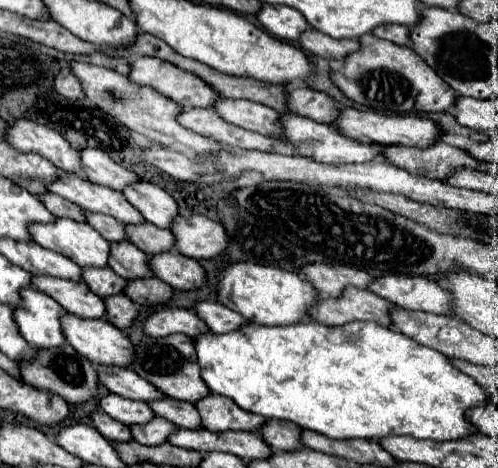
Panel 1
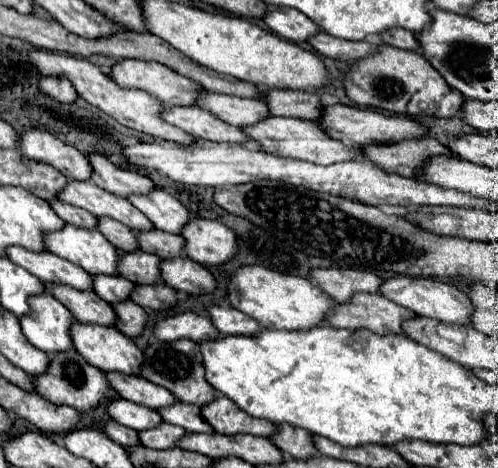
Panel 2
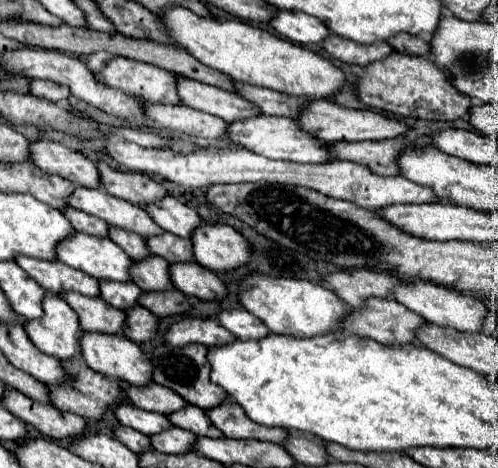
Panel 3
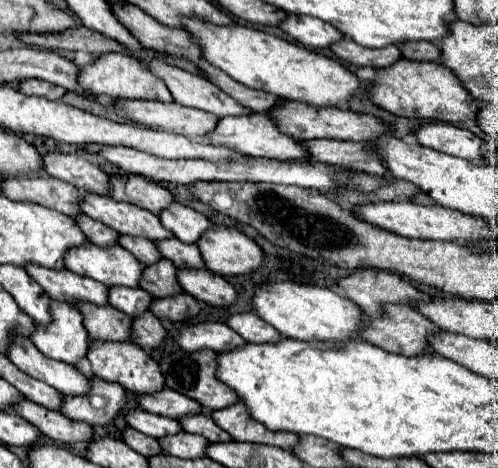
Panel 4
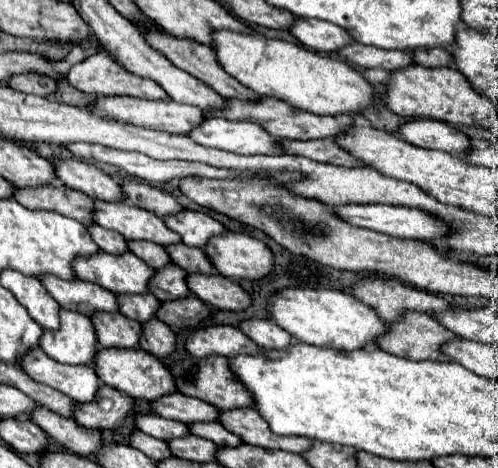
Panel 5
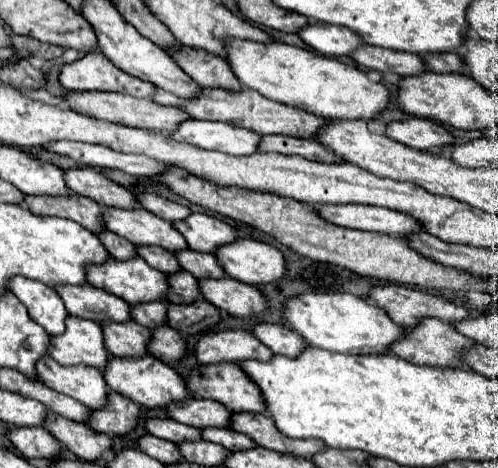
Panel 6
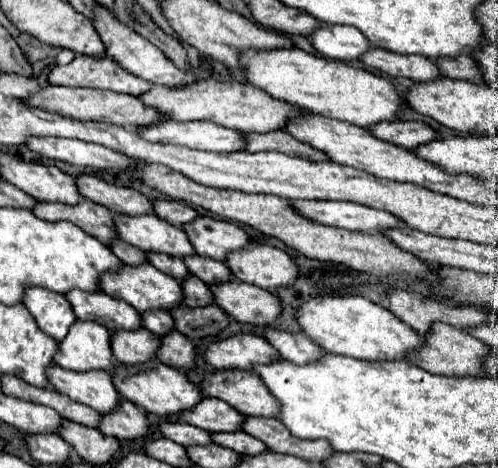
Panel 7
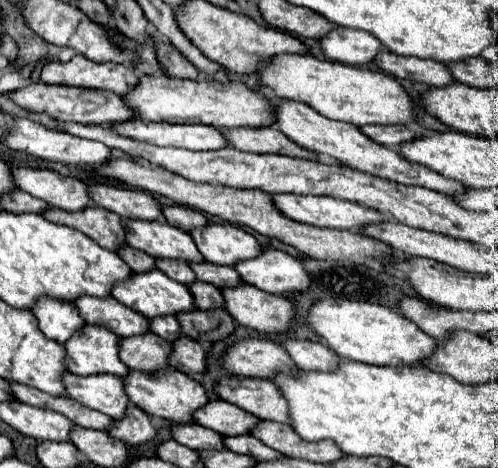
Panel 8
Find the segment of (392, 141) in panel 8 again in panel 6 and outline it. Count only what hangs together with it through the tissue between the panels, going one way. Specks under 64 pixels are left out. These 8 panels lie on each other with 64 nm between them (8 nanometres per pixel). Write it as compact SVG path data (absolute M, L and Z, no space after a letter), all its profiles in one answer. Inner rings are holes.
M408 118L402 122L388 122L386 132L388 138L406 144L418 150L440 150L452 144L452 136L448 130L432 120L424 118Z

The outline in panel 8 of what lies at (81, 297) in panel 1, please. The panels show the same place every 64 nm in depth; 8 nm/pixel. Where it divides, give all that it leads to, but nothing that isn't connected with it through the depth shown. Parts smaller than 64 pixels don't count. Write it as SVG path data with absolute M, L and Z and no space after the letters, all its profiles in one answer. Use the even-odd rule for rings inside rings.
M156 334L146 336L130 336L120 342L120 360L138 372L158 372L170 368L168 360L172 356L172 344Z

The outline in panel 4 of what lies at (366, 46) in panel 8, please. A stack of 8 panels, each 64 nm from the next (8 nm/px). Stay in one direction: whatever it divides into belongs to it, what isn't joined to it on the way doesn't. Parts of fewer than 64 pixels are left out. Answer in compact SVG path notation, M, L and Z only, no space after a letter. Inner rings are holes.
M290 14L280 28L290 34L296 42L300 42L306 48L330 48L332 44L340 42L344 36L340 30L332 28L328 22L320 18L310 18L310 16L294 16Z

